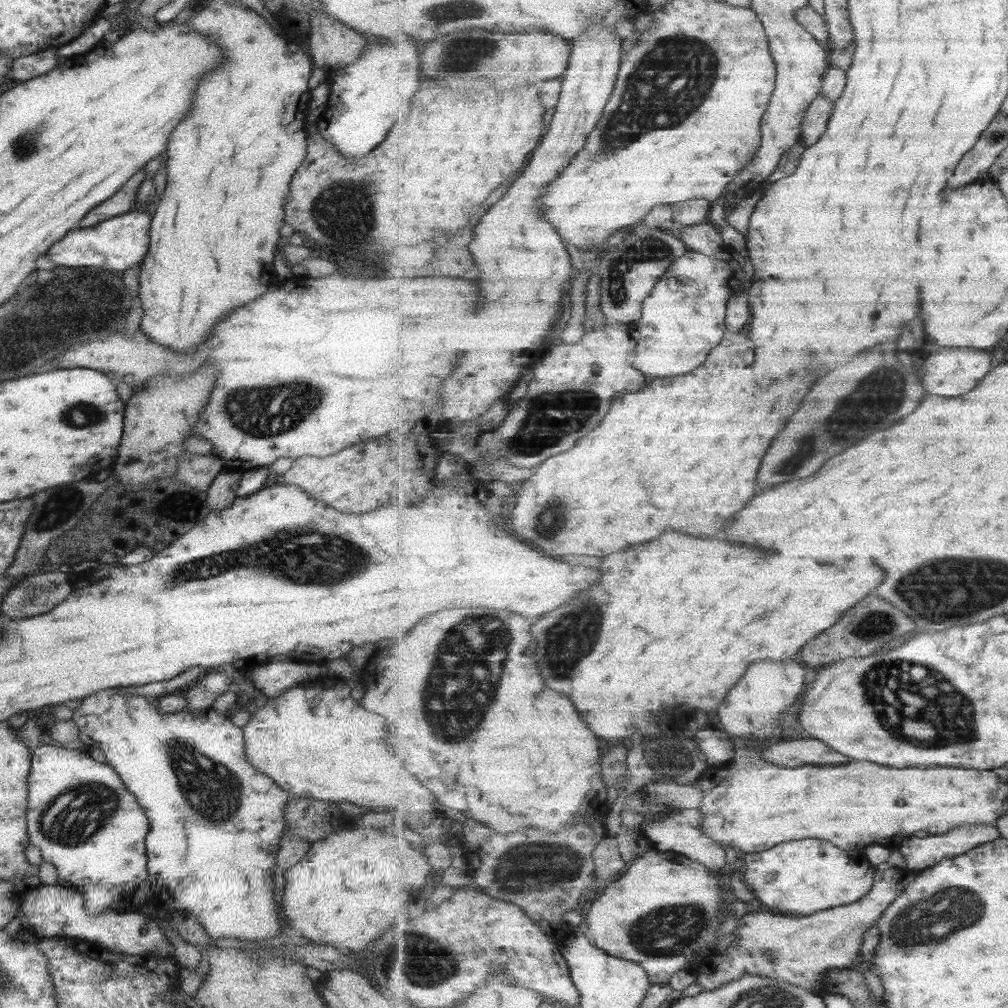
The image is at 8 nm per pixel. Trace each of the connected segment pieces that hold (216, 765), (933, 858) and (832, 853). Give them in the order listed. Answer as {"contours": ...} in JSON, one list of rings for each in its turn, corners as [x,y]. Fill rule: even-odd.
{"contours":[[[[118,687],[107,688],[81,698],[81,705],[72,711],[71,720],[79,729],[78,740],[86,745],[86,748],[95,747],[101,750],[105,756],[106,765],[113,768],[113,771],[119,775],[124,787],[135,798],[135,801],[141,806],[148,818],[149,832],[146,832],[144,846],[147,866],[146,879],[150,884],[150,892],[153,892],[158,904],[165,906],[168,911],[176,910],[195,916],[203,927],[205,934],[213,940],[235,938],[235,940],[259,942],[264,946],[270,940],[281,938],[286,933],[282,932],[282,922],[278,917],[278,904],[274,897],[273,869],[275,869],[280,837],[284,832],[284,810],[287,805],[287,793],[281,790],[266,774],[255,770],[251,764],[247,764],[245,752],[243,752],[245,748],[243,748],[242,728],[237,726],[226,714],[216,712],[212,707],[205,708],[201,716],[195,716],[187,710],[161,714],[154,707],[155,698],[147,699],[135,695],[122,695],[119,694],[117,689]]],[[[964,824],[947,834],[907,837],[900,845],[911,873],[935,867],[946,858],[968,853],[974,848],[999,839],[1001,834],[990,824]]],[[[792,840],[763,852],[746,853],[744,857],[746,870],[743,880],[753,886],[757,901],[766,908],[782,914],[799,917],[811,916],[819,911],[827,911],[829,908],[853,904],[872,890],[877,869],[866,859],[863,851],[861,851],[861,855],[860,860],[855,860],[855,858],[851,858],[848,851],[828,840]]]]}

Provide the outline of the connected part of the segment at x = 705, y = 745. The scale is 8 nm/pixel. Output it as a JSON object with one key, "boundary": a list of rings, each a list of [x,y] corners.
{"boundary":[[[710,725],[695,732],[693,738],[706,755],[709,770],[723,768],[735,759],[737,742],[727,732]]]}

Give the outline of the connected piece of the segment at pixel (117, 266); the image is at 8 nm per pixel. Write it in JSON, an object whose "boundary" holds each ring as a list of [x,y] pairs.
{"boundary":[[[131,210],[109,217],[90,227],[73,228],[55,242],[44,256],[57,266],[91,266],[106,271],[123,272],[139,266],[147,253],[150,217],[145,211]]]}

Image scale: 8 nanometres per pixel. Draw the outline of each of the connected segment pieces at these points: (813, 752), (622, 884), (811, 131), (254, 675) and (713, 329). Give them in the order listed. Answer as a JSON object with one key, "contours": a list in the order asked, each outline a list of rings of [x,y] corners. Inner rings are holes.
{"contours":[[[[782,740],[764,746],[765,761],[786,768],[805,764],[845,766],[852,762],[847,756],[833,750],[821,740]]],[[[651,848],[640,856],[618,878],[603,885],[603,892],[587,913],[589,935],[593,943],[611,956],[632,960],[645,968],[653,985],[663,985],[671,980],[671,974],[681,970],[692,971],[691,958],[697,958],[703,949],[718,942],[719,928],[723,920],[732,916],[731,904],[723,910],[725,900],[721,896],[715,873],[703,864],[675,851]]],[[[823,93],[812,102],[804,115],[804,122],[802,122],[801,141],[806,144],[807,148],[817,144],[828,130],[829,119],[833,111],[834,102],[826,99]]],[[[297,658],[284,661],[263,660],[255,664],[263,664],[259,668],[253,666],[250,674],[252,684],[260,697],[275,698],[288,688],[301,686],[303,682],[311,682],[325,674],[323,666],[305,666],[298,662]]],[[[726,247],[723,252],[715,256],[705,256],[701,252],[689,250],[685,256],[681,256],[673,262],[672,267],[664,274],[663,278],[656,283],[652,295],[645,299],[645,308],[641,320],[631,325],[630,332],[637,341],[636,351],[632,354],[632,364],[641,368],[649,376],[681,376],[693,372],[701,366],[709,352],[719,346],[725,334],[725,318],[727,318],[727,302],[731,296],[739,290],[749,290],[755,276],[749,256],[741,256],[736,251]]]]}

